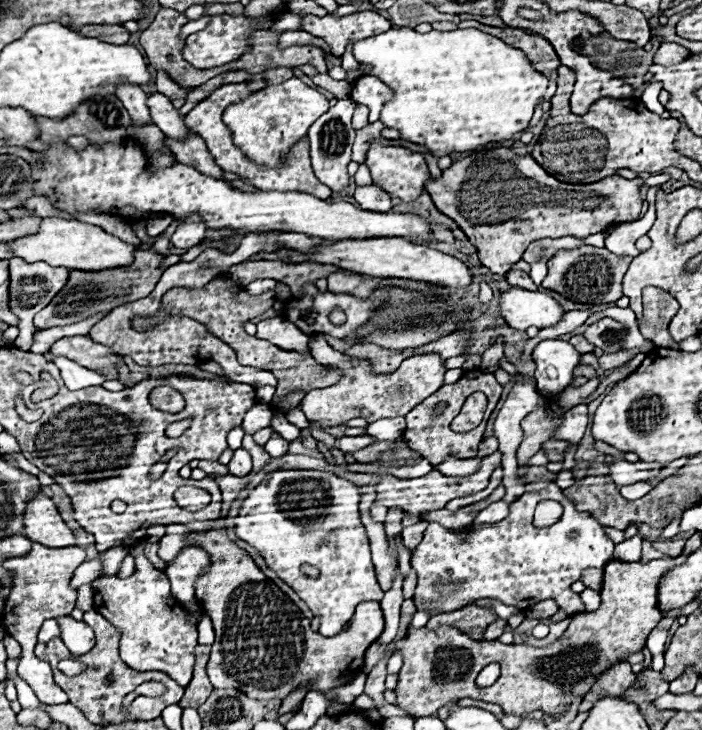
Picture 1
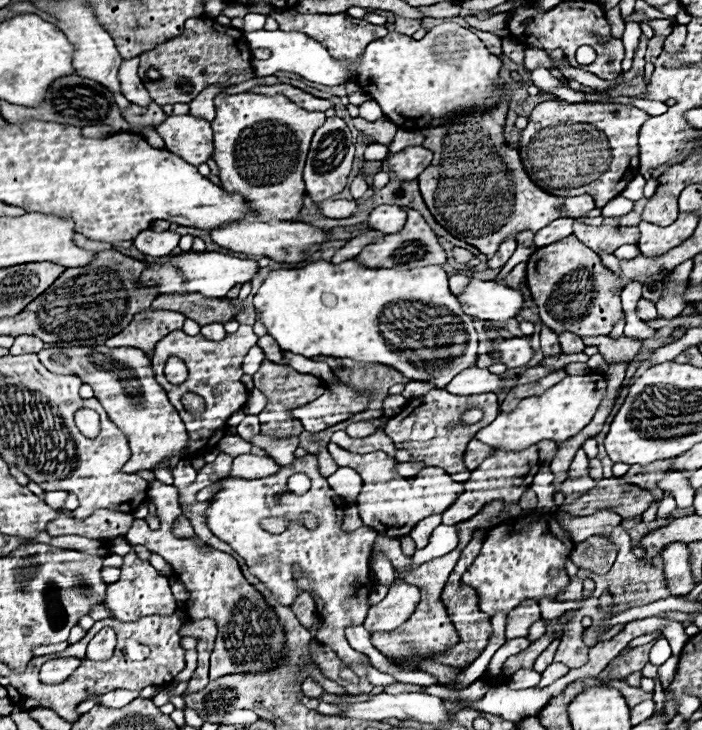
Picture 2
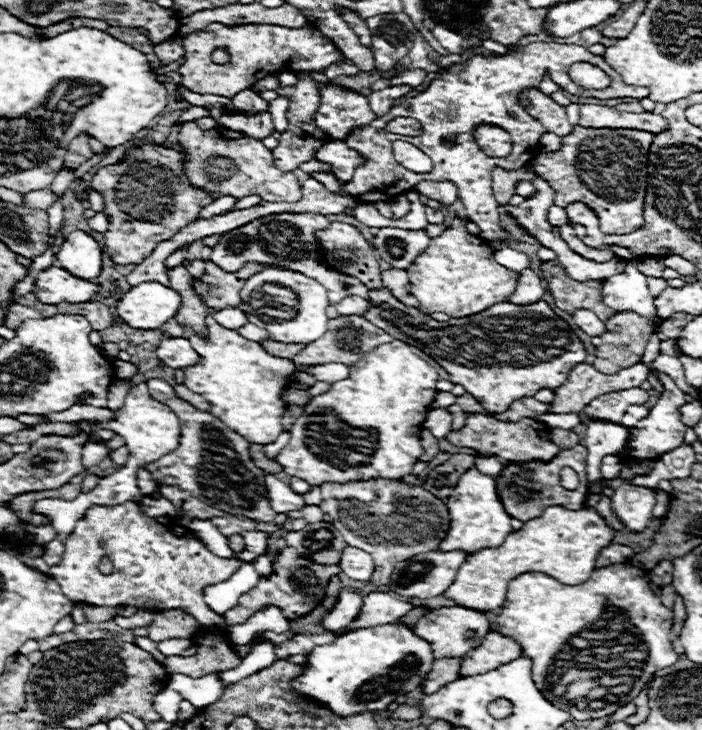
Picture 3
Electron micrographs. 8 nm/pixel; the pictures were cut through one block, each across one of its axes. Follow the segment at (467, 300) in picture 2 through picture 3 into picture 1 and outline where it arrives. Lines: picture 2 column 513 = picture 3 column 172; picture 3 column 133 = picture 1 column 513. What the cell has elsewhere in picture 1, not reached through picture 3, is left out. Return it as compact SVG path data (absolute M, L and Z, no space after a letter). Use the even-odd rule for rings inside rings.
M510 288L502 292L500 314L506 324L516 330L526 330L530 326L548 328L564 318L564 308L544 292Z

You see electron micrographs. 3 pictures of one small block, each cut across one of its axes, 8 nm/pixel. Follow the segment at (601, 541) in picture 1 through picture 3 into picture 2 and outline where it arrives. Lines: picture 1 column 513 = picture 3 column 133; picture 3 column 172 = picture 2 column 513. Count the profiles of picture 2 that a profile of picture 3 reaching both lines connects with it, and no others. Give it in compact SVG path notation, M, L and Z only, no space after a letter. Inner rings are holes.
M540 514L532 526L522 526L520 532L508 534L508 522L492 528L482 544L482 550L474 564L466 570L462 578L464 584L472 586L480 598L480 610L486 614L508 614L520 602L528 598L556 598L558 590L568 584L568 574L564 570L564 562L570 556L574 544L570 534L558 524L554 514ZM558 568L558 576L552 578L550 570Z

